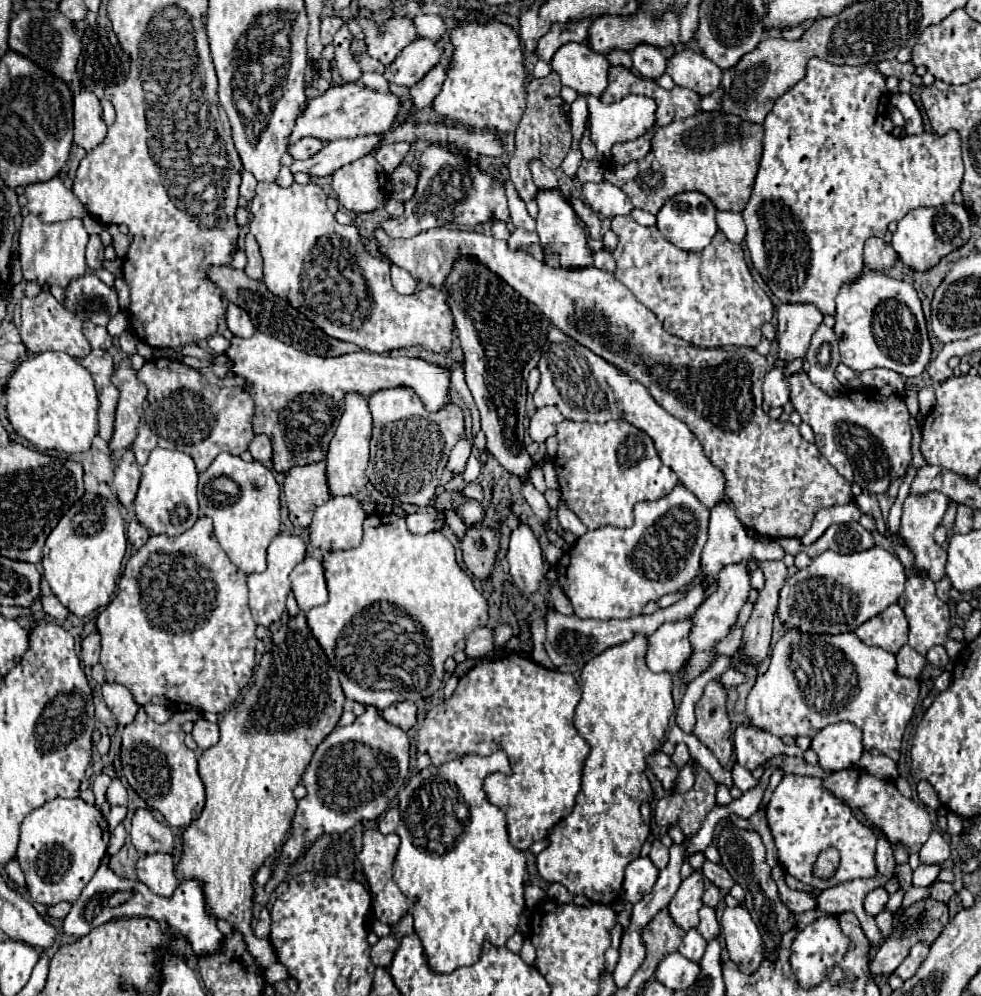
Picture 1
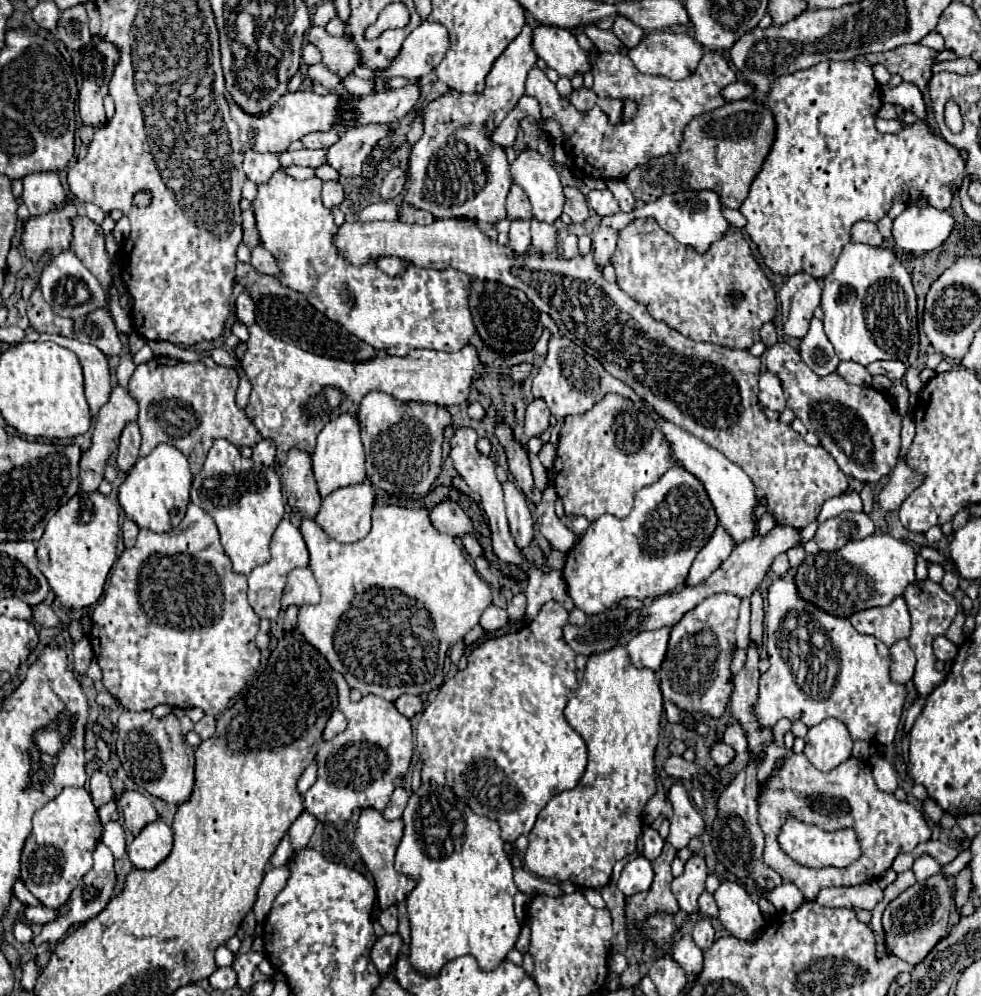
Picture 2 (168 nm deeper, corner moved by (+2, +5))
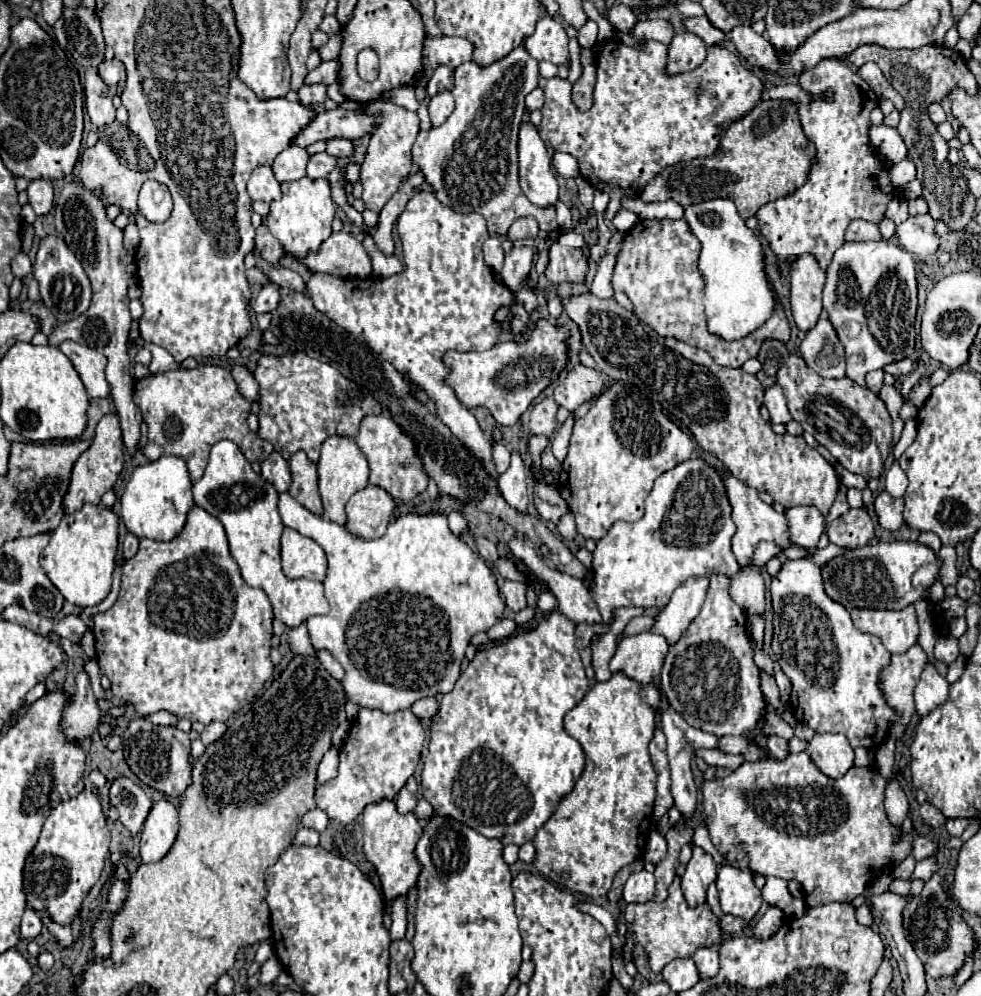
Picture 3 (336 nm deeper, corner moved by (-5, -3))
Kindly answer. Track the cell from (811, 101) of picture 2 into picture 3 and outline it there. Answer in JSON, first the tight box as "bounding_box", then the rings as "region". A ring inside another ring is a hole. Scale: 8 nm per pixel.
{"bounding_box":[755,58,897,270],"region":[[[829,58],[805,70],[799,84],[809,92],[833,92],[833,102],[813,100],[809,104],[797,104],[803,130],[817,146],[819,162],[811,168],[803,188],[785,198],[767,202],[755,216],[761,234],[769,240],[779,258],[793,260],[803,252],[811,252],[825,270],[833,252],[845,242],[847,224],[855,218],[879,222],[885,216],[887,202],[897,196],[897,190],[889,184],[889,168],[875,158],[869,146],[869,112],[877,106],[877,96],[869,84],[853,68]]]}

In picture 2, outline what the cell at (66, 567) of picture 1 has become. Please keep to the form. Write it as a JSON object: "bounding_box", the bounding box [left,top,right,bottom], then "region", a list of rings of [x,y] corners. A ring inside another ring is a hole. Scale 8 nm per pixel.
{"bounding_box":[36,492,118,610],"region":[[[78,492],[46,524],[36,550],[38,568],[66,608],[80,610],[100,600],[108,572],[118,558],[118,514],[118,506],[108,496],[100,492]]]}

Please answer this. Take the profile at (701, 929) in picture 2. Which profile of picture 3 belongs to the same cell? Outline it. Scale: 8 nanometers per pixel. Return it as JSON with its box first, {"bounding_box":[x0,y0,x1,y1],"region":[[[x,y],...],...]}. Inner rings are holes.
{"bounding_box":[693,948,719,980],"region":[[[699,948],[699,952],[695,952],[695,956],[693,956],[693,962],[699,970],[701,980],[707,980],[719,972],[717,948]]]}

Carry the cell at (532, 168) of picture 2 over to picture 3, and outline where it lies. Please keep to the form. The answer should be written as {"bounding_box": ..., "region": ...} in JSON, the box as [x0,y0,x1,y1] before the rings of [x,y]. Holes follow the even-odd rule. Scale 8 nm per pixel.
{"bounding_box":[519,122,559,206],"region":[[[521,122],[519,128],[519,182],[523,194],[539,206],[555,204],[559,184],[551,170],[551,156],[545,142],[531,122]]]}

